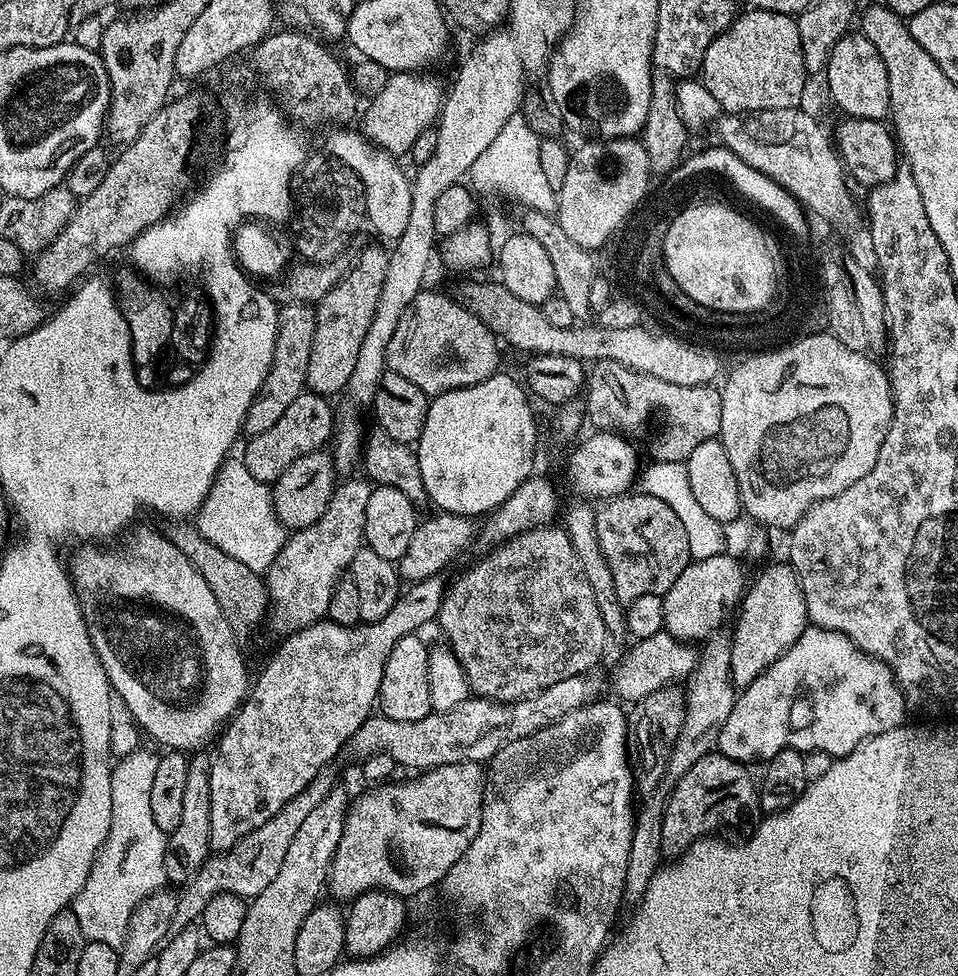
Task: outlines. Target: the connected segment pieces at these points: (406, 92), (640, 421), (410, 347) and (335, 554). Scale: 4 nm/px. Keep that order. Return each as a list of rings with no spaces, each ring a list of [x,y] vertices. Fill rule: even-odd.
[[[419,71],[391,73],[377,96],[367,101],[368,109],[363,109],[364,132],[368,143],[375,144],[393,154],[411,153],[414,138],[422,134],[424,128],[437,123],[440,109],[446,95],[445,89],[432,76],[424,76]]]
[[[598,360],[591,365],[586,376],[586,416],[589,421],[596,423],[600,430],[626,430],[624,428],[636,428],[630,433],[633,441],[642,443],[648,447],[653,461],[685,463],[688,455],[702,442],[714,440],[719,437],[722,426],[722,398],[721,389],[716,386],[699,384],[698,386],[674,386],[670,382],[662,382],[662,378],[654,378],[650,374],[642,374],[622,366],[622,362],[610,362]],[[657,420],[664,428],[644,428]]]
[[[421,290],[406,306],[406,310],[398,318],[398,326],[390,338],[388,347],[387,371],[402,374],[402,378],[410,378],[418,390],[422,390],[428,397],[441,396],[443,392],[458,390],[466,386],[474,386],[486,378],[495,376],[500,364],[500,348],[497,337],[476,315],[463,304],[443,296],[440,292]]]
[[[367,479],[344,480],[337,483],[334,494],[330,498],[330,506],[326,506],[326,514],[305,528],[297,528],[289,535],[282,546],[278,558],[269,566],[266,573],[268,598],[270,604],[270,624],[277,628],[280,634],[294,633],[299,628],[317,624],[325,619],[330,606],[330,594],[334,594],[334,586],[351,569],[354,554],[364,544],[364,527],[366,526],[366,506],[370,503],[373,485]]]

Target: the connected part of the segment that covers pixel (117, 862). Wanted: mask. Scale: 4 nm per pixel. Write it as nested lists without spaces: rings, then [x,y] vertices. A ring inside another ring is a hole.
[[[144,751],[131,752],[112,769],[110,834],[96,853],[86,886],[78,890],[70,905],[78,918],[78,926],[82,926],[85,941],[102,942],[117,950],[124,944],[136,908],[166,884],[164,859],[168,838],[165,832],[158,830],[158,822],[154,822],[150,811],[150,790],[160,756]]]

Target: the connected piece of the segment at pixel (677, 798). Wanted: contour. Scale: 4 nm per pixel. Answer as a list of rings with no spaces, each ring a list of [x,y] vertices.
[[[713,750],[694,762],[694,766],[671,785],[662,818],[662,846],[669,857],[679,857],[695,840],[719,833],[719,828],[741,828],[748,834],[760,823],[760,790],[748,768],[747,763],[731,760]]]

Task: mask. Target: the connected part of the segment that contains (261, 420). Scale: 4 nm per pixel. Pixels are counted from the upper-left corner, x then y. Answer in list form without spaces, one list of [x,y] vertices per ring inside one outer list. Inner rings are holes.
[[[289,299],[287,303],[281,303],[278,308],[278,334],[274,342],[274,358],[266,374],[266,382],[262,382],[260,395],[256,397],[244,419],[243,431],[249,437],[262,434],[262,430],[270,430],[270,426],[274,426],[274,422],[282,418],[282,414],[294,402],[294,398],[298,398],[306,391],[316,325],[316,309],[311,303],[302,300]]]

